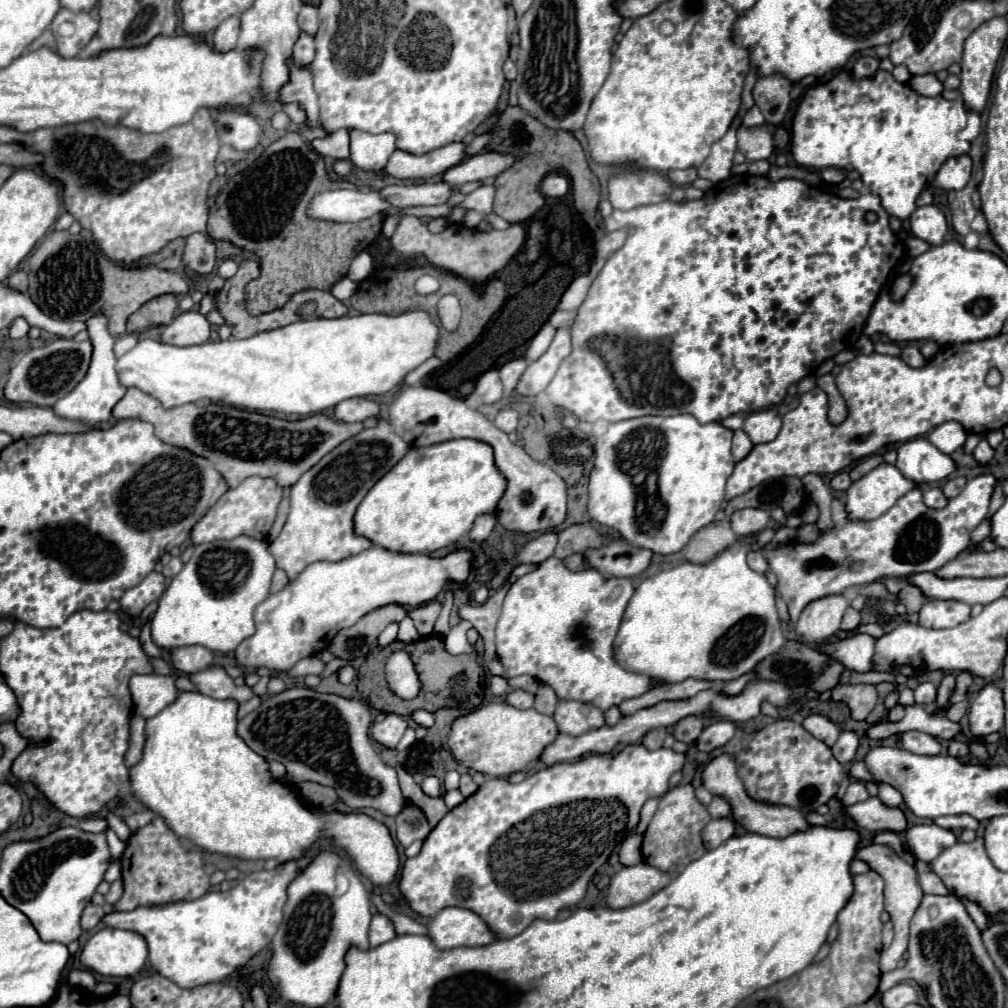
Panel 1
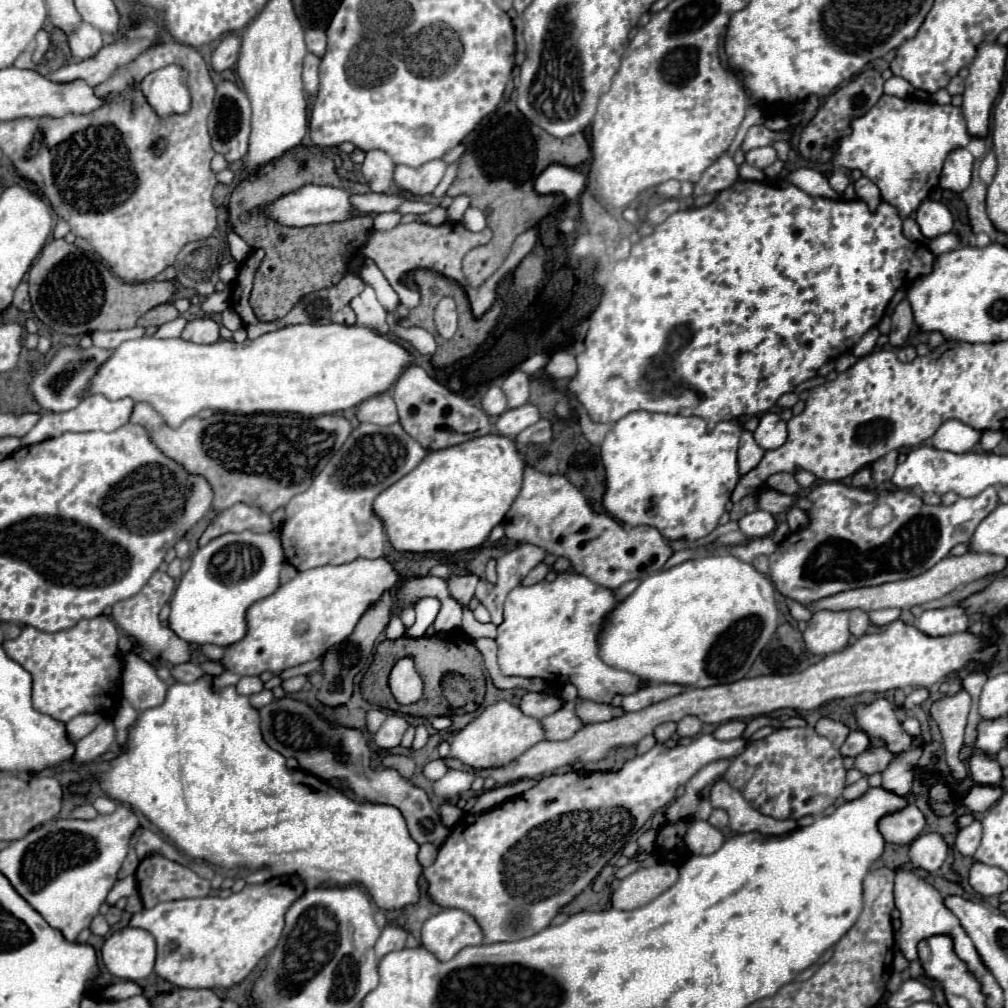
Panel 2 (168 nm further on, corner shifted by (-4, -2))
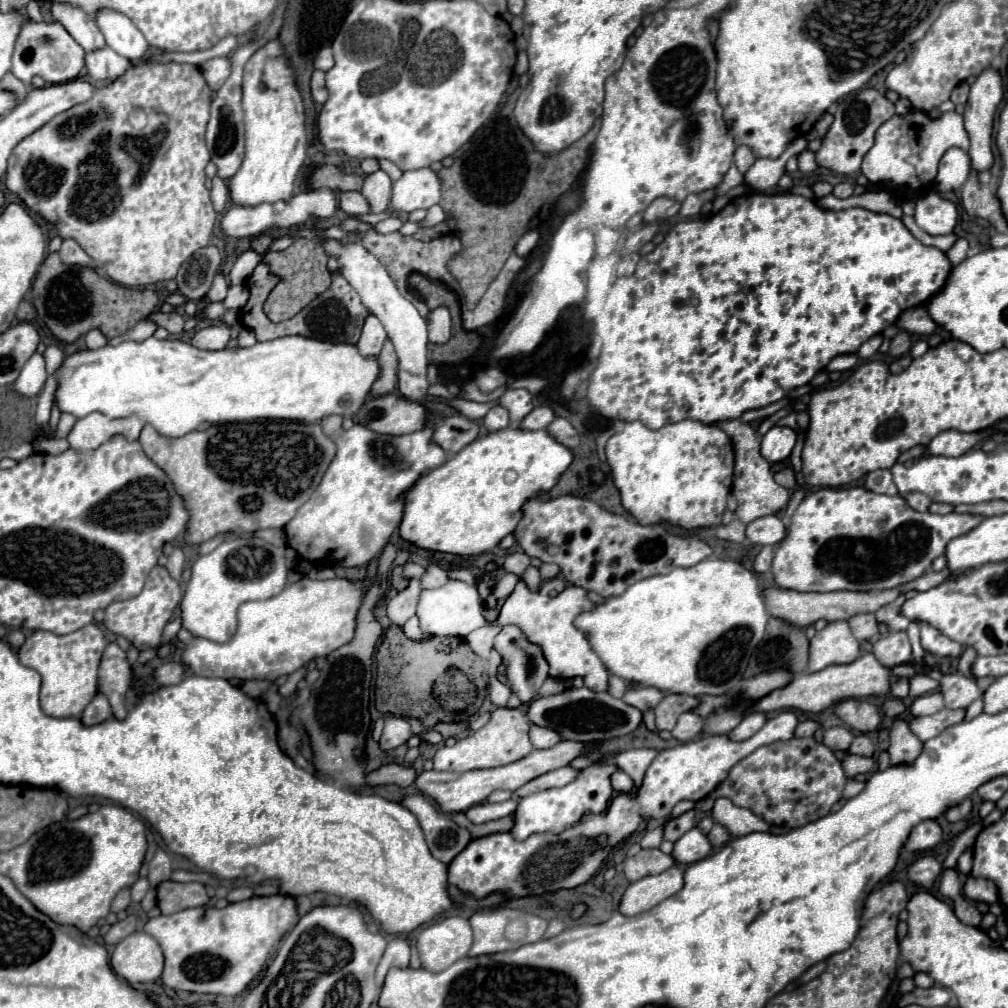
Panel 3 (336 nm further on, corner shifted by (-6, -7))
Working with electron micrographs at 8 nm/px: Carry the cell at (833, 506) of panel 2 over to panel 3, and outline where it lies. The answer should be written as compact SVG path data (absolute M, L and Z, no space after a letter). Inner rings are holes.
M864 487L818 489L810 493L790 519L790 531L784 543L776 549L772 559L772 575L778 587L800 593L828 593L828 591L884 591L910 583L924 575L932 561L944 555L944 547L968 531L976 529L984 517L968 513L934 515L930 511L918 513L896 495L878 495Z

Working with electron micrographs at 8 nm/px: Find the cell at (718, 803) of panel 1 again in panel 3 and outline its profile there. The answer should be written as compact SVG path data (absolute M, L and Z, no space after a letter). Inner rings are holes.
M716 823L716 825L712 827L712 831L708 833L708 839L710 839L710 843L712 843L714 847L722 847L724 843L730 841L730 835L728 835L728 831L726 831L720 823Z

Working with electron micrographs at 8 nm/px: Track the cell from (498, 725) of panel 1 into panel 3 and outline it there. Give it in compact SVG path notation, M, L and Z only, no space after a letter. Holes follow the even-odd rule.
M500 707L496 711L492 711L490 721L470 733L468 737L456 741L450 747L440 747L434 755L434 771L472 771L472 769L486 769L486 767L500 767L500 765L508 765L514 763L522 757L526 757L532 751L532 743L530 743L530 723L528 717L522 713L522 709L510 709L510 707Z

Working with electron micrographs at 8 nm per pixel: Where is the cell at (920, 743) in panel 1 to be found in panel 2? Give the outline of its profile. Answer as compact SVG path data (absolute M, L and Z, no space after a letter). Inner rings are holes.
M876 698L870 704L854 706L856 722L862 732L884 740L886 748L894 754L908 750L912 738L900 730L900 722L894 714L894 706L886 698Z

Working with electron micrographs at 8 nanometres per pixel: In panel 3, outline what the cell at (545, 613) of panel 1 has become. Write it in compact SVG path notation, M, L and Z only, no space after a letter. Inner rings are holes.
M518 581L514 591L510 593L510 597L506 597L504 605L500 607L498 617L496 617L496 621L492 621L492 625L512 623L512 625L520 627L522 631L526 631L526 637L530 641L534 639L532 643L536 643L544 651L544 659L550 665L550 677L554 677L554 679L582 677L584 685L590 691L608 691L610 671L592 651L586 635L574 627L576 615L580 615L584 611L592 611L592 607L596 607L596 605L588 599L588 591L584 587L566 585L556 597L550 597L546 589L540 589L534 593L524 585L524 581Z

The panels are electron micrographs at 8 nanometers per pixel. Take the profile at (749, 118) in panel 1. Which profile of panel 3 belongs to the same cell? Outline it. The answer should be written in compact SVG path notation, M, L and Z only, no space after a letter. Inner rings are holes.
M740 145L740 147L736 149L736 153L734 153L734 163L736 163L736 167L740 169L740 173L746 173L748 167L750 167L754 161L756 161L756 157L752 155L752 149L750 149L750 147Z

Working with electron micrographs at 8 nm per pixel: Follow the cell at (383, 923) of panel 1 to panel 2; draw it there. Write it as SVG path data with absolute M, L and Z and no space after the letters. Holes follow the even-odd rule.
M386 926L382 930L382 936L376 942L376 958L382 960L388 952L394 950L402 950L404 948L404 940L406 940L406 932L398 926Z

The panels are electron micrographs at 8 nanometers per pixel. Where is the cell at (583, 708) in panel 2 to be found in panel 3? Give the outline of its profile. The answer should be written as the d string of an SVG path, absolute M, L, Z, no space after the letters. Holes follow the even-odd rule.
M568 689L560 695L538 697L530 703L528 719L540 727L550 727L562 735L562 739L576 741L606 741L636 731L642 721L642 713L636 707L626 705L622 699L610 693L592 693L590 689Z

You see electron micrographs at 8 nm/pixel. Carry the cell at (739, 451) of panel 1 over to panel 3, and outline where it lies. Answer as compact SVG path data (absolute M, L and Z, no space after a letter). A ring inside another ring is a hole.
M738 419L722 421L716 425L732 437L734 451L736 451L736 471L734 471L732 491L734 491L734 497L738 499L738 511L736 511L738 519L744 525L748 525L750 521L754 521L758 517L774 515L780 509L784 509L784 505L788 505L788 501L790 501L790 491L780 487L774 481L774 473L770 471L770 463L760 455L760 441L758 441L756 431L748 423L742 423Z

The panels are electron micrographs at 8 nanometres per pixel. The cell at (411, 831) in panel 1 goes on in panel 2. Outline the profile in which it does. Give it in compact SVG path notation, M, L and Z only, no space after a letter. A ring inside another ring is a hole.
M292 698L274 700L268 706L260 708L260 718L262 736L266 738L266 744L286 758L296 758L302 770L308 770L324 780L344 780L360 800L366 798L370 802L390 802L392 806L398 806L398 810L404 812L404 818L408 820L408 830L418 844L432 842L440 848L446 842L450 828L442 824L438 812L430 806L430 798L424 798L424 790L404 780L396 770L370 768L370 750L360 730L344 726L334 728L324 718L320 718L310 706Z

